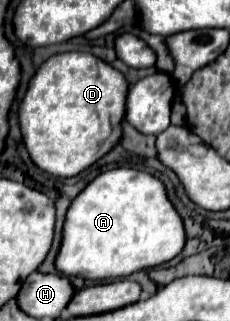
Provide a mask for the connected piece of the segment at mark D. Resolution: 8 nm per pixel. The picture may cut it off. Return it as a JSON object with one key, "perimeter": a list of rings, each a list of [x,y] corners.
{"perimeter":[[[86,52],[54,54],[28,82],[18,106],[22,144],[30,160],[52,176],[76,176],[102,158],[120,138],[128,84],[124,76]]]}

